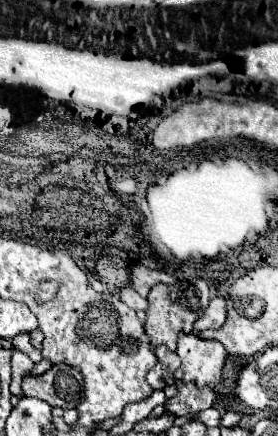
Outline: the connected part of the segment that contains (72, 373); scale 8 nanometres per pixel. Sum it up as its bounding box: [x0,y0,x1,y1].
[21,365,83,409]

